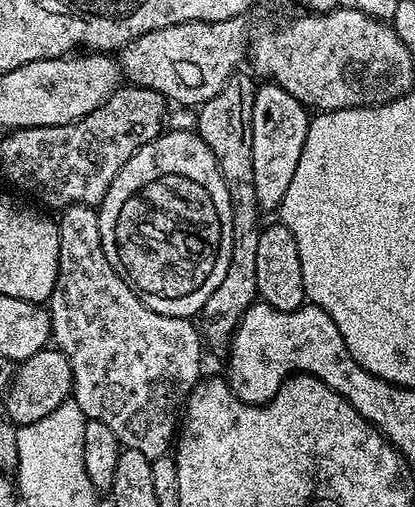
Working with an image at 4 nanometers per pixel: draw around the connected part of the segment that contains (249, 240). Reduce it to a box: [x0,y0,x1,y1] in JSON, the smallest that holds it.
[197,70,261,349]

